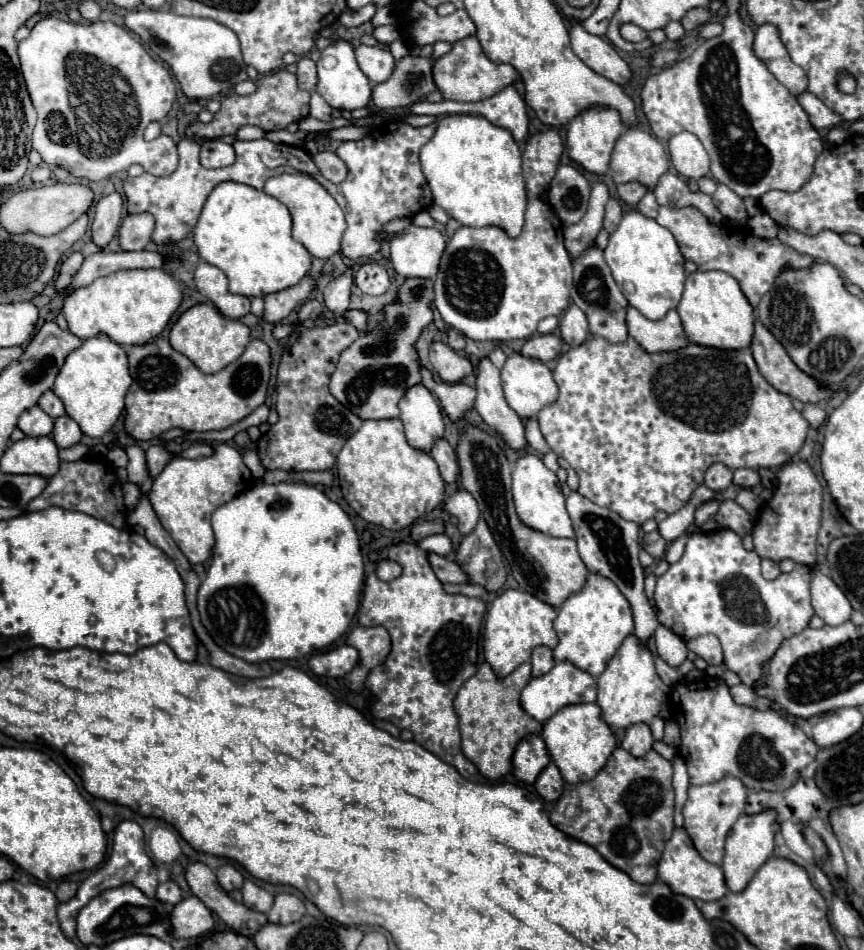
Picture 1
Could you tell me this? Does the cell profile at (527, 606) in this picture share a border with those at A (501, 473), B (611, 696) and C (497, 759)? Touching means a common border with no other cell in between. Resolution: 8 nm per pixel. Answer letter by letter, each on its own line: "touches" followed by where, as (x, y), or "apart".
A: touches (538, 598)
B: apart
C: touches (508, 673)

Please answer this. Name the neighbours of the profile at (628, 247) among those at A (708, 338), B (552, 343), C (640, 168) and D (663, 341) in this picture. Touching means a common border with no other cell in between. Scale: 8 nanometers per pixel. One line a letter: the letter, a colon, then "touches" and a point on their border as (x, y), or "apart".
A: touches (682, 291)
B: apart
C: apart
D: touches (648, 317)

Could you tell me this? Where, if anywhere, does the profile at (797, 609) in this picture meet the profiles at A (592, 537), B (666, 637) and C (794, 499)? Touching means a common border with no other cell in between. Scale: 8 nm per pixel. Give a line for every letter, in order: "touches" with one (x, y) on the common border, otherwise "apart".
A: touches (656, 616)
B: touches (672, 631)
C: touches (805, 565)

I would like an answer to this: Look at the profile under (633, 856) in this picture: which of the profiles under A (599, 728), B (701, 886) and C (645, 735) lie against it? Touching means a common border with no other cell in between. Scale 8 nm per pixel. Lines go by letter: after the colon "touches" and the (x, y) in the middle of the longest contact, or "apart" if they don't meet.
A: touches (595, 774)
B: touches (661, 853)
C: touches (631, 754)

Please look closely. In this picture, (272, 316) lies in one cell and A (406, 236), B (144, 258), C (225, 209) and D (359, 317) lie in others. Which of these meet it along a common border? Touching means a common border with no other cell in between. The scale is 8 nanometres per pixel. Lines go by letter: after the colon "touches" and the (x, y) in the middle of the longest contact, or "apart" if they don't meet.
A: apart
B: apart
C: touches (285, 288)
D: apart

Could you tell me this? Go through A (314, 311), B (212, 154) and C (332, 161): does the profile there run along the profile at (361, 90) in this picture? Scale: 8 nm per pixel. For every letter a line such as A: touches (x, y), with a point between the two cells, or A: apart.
A: apart
B: apart
C: apart

